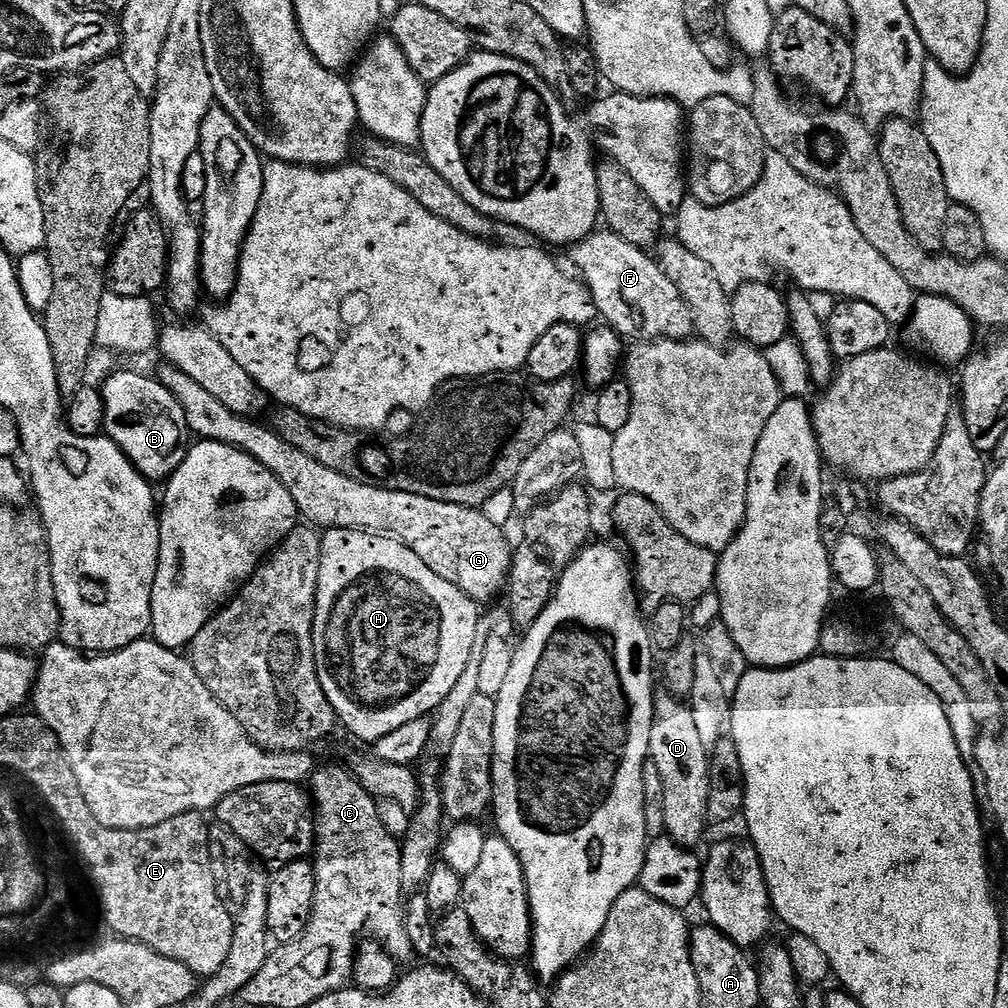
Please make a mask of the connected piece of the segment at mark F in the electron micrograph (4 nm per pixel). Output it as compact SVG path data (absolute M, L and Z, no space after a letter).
M610 230L593 231L591 236L571 245L572 264L588 287L603 323L623 333L624 320L644 340L687 340L693 335L692 315L678 294L678 286L666 278L659 263L645 249L626 242Z

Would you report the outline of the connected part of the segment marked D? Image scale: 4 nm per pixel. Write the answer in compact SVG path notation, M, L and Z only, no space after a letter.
M661 691L654 702L654 718L648 747L650 763L658 766L664 783L665 833L684 848L695 849L704 836L708 820L708 799L712 785L709 745L702 742L691 707L683 699Z

